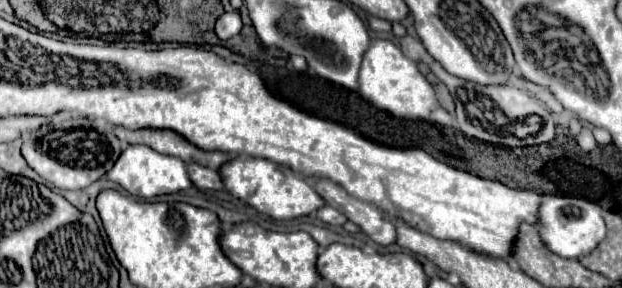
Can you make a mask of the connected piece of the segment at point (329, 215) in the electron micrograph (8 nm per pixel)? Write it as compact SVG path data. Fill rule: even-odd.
M329 205L321 207L321 209L317 211L317 217L319 217L321 221L329 223L329 225L343 225L343 223L347 221L347 217L345 217L341 211L337 211L337 209L329 207Z

